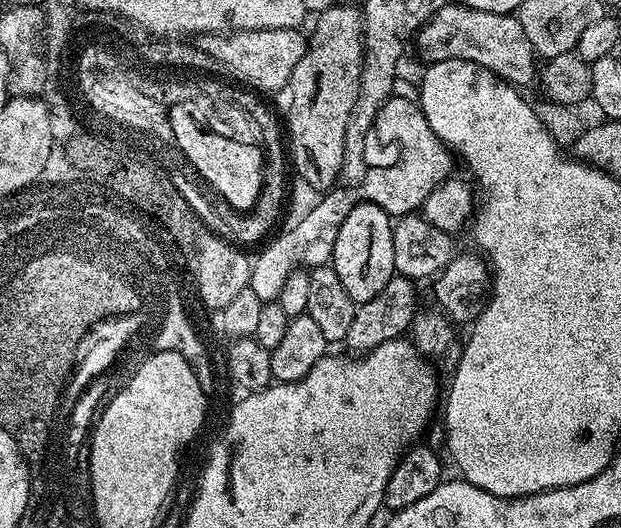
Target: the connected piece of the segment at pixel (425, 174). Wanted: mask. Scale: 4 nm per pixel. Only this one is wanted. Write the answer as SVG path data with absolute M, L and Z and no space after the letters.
M393 96L382 104L373 133L385 146L396 152L396 169L390 166L369 165L364 179L358 184L359 197L382 208L389 216L415 215L434 189L453 173L454 155L446 143L438 140L434 128L420 111L419 101Z

